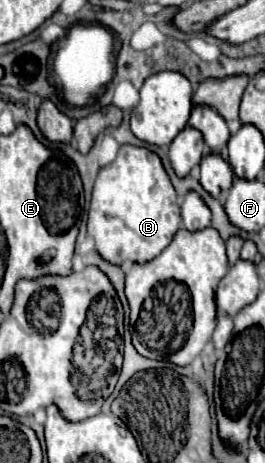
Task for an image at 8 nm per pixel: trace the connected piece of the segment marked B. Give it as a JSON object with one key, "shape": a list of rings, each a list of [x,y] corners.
{"shape":[[[121,146],[119,154],[113,164],[99,170],[95,186],[93,186],[93,198],[89,208],[89,220],[87,220],[87,234],[95,240],[97,254],[107,260],[109,264],[125,264],[125,262],[137,262],[145,264],[157,258],[173,240],[173,236],[179,230],[181,214],[177,206],[177,194],[171,186],[171,180],[159,160],[157,154],[137,148],[137,146]]]}

